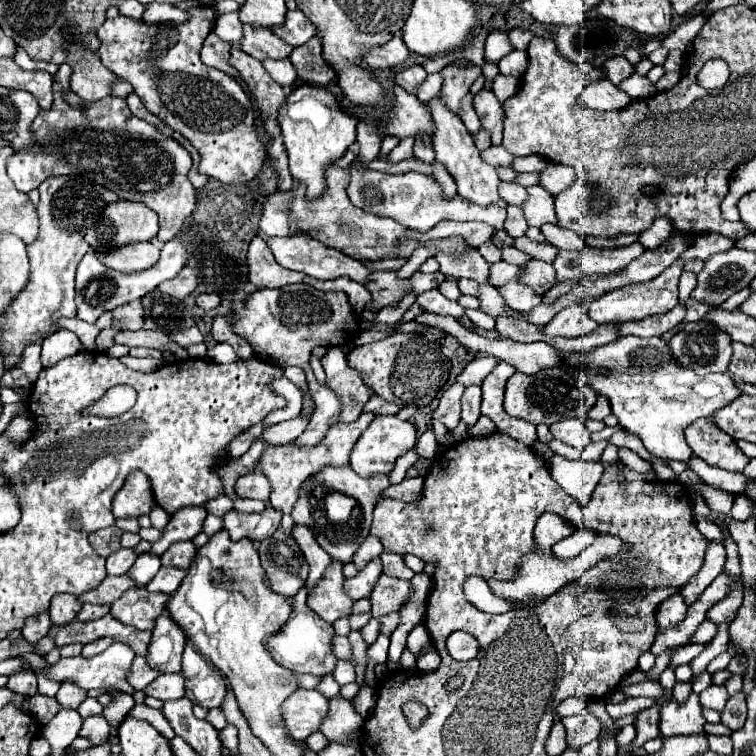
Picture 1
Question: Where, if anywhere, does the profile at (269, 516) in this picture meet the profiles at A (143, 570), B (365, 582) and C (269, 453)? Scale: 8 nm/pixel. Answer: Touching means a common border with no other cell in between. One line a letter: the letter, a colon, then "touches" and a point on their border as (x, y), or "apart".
A: apart
B: apart
C: touches (279, 510)

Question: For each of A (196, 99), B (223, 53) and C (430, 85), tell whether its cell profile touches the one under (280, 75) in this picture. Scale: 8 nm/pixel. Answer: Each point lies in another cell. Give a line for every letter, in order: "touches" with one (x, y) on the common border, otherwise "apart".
A: apart
B: apart
C: apart

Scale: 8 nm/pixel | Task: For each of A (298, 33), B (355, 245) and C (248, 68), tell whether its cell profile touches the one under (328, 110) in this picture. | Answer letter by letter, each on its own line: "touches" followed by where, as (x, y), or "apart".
A: apart
B: touches (325, 185)
C: touches (277, 113)

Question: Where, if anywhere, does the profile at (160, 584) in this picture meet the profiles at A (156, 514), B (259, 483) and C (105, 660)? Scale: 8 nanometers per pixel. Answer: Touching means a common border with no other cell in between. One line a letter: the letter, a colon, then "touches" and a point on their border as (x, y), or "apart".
A: apart
B: apart
C: apart

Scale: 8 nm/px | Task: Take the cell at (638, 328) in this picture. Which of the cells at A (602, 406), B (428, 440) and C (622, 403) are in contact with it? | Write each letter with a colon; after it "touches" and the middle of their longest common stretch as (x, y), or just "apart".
A: apart
B: apart
C: touches (640, 336)

